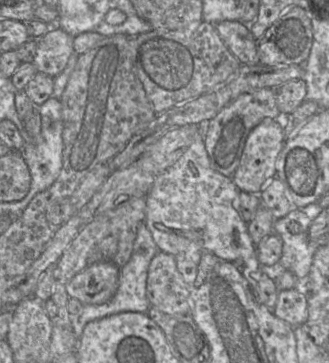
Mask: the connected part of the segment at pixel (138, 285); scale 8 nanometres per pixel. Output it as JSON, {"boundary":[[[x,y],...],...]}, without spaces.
{"boundary":[[[145,223],[138,227],[137,236],[134,242],[133,253],[130,260],[120,268],[118,288],[110,301],[101,305],[84,304],[81,311],[71,315],[70,320],[75,337],[79,339],[83,333],[84,327],[90,321],[98,320],[109,315],[121,312],[139,312],[147,313],[150,308],[150,302],[147,298],[147,278],[149,265],[153,257],[159,252],[151,232]]]}

